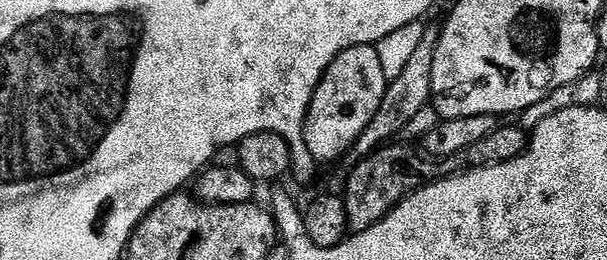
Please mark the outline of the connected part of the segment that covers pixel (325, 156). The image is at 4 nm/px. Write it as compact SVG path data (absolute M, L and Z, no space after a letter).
M360 44L343 50L327 66L327 70L317 83L313 97L309 99L309 113L305 119L303 148L314 161L337 160L344 152L352 149L355 141L367 130L371 118L383 102L387 81L383 74L383 65L379 63L379 54L371 44Z

